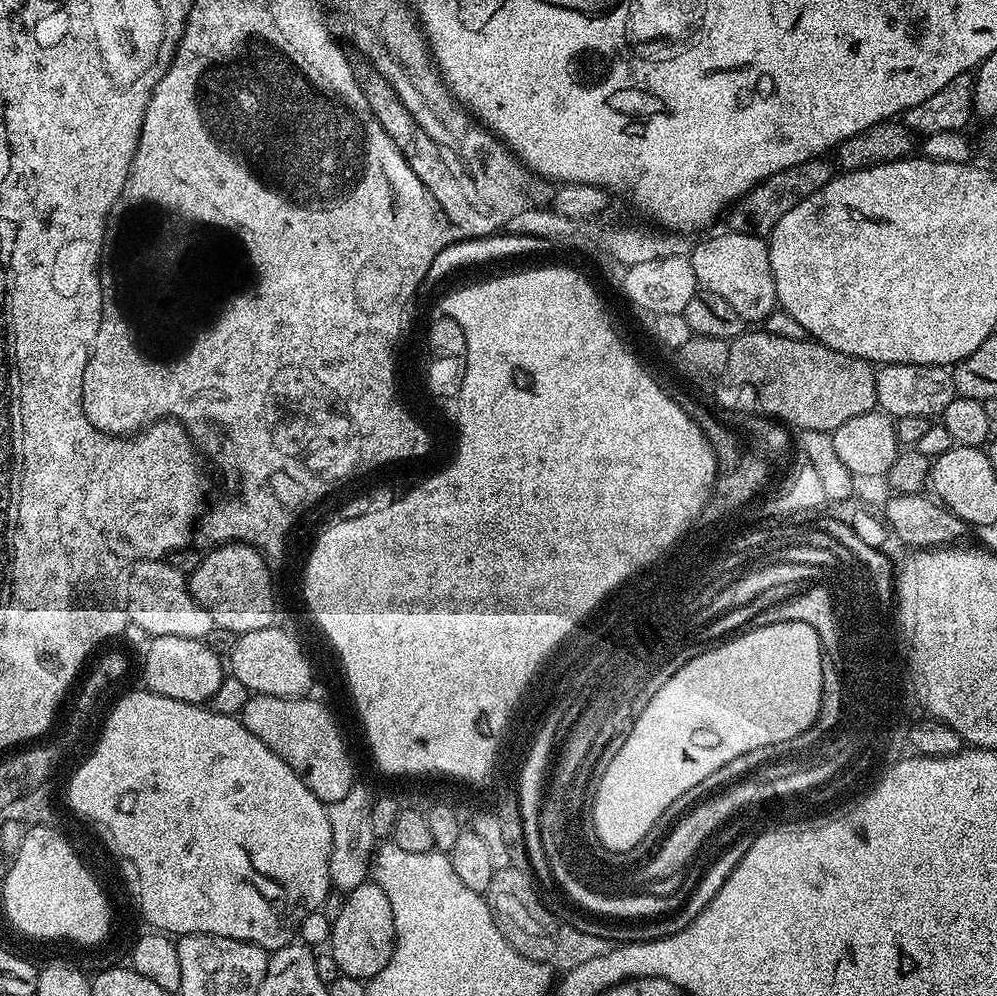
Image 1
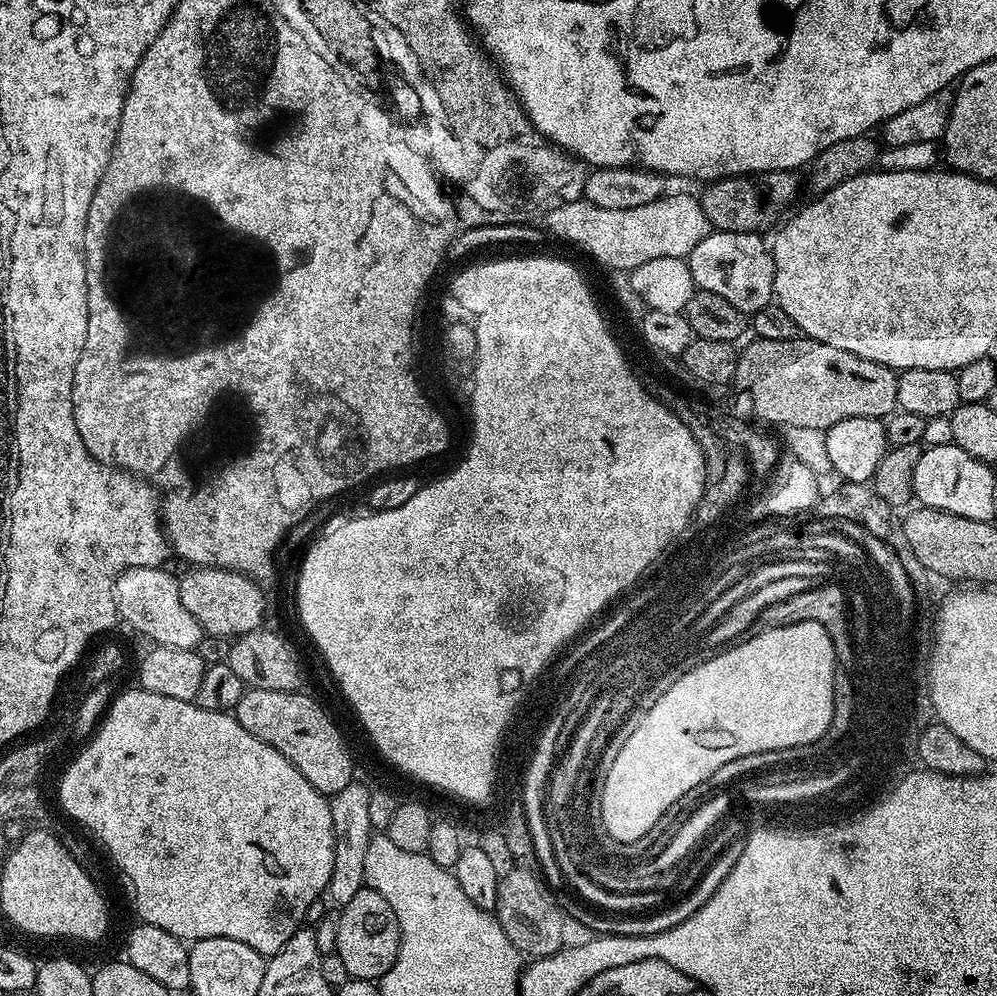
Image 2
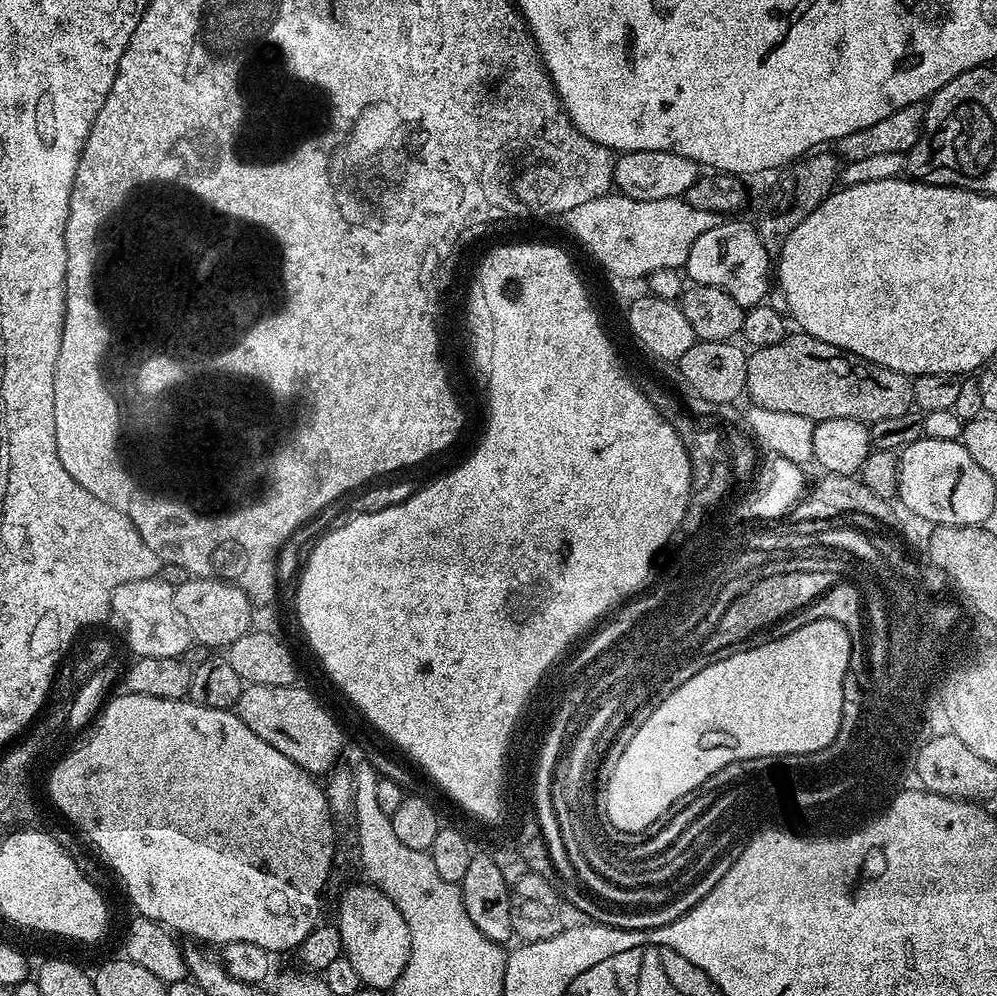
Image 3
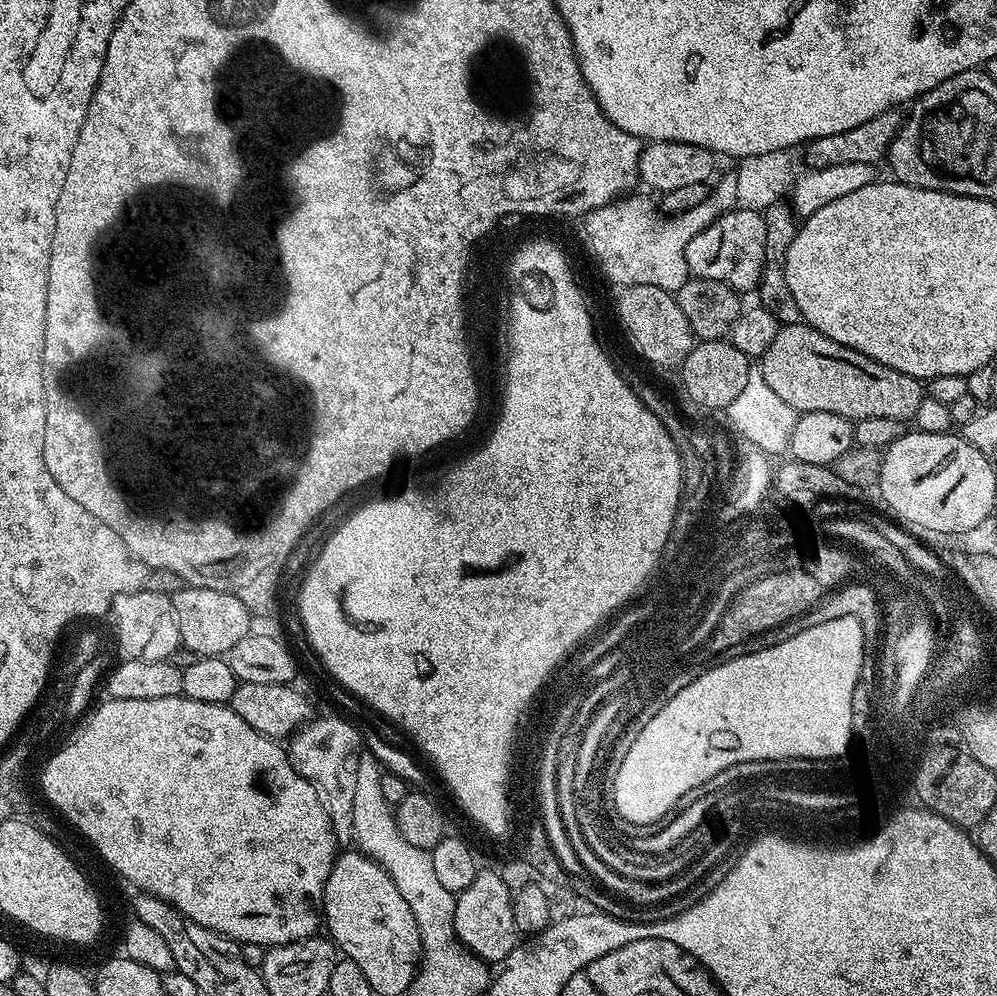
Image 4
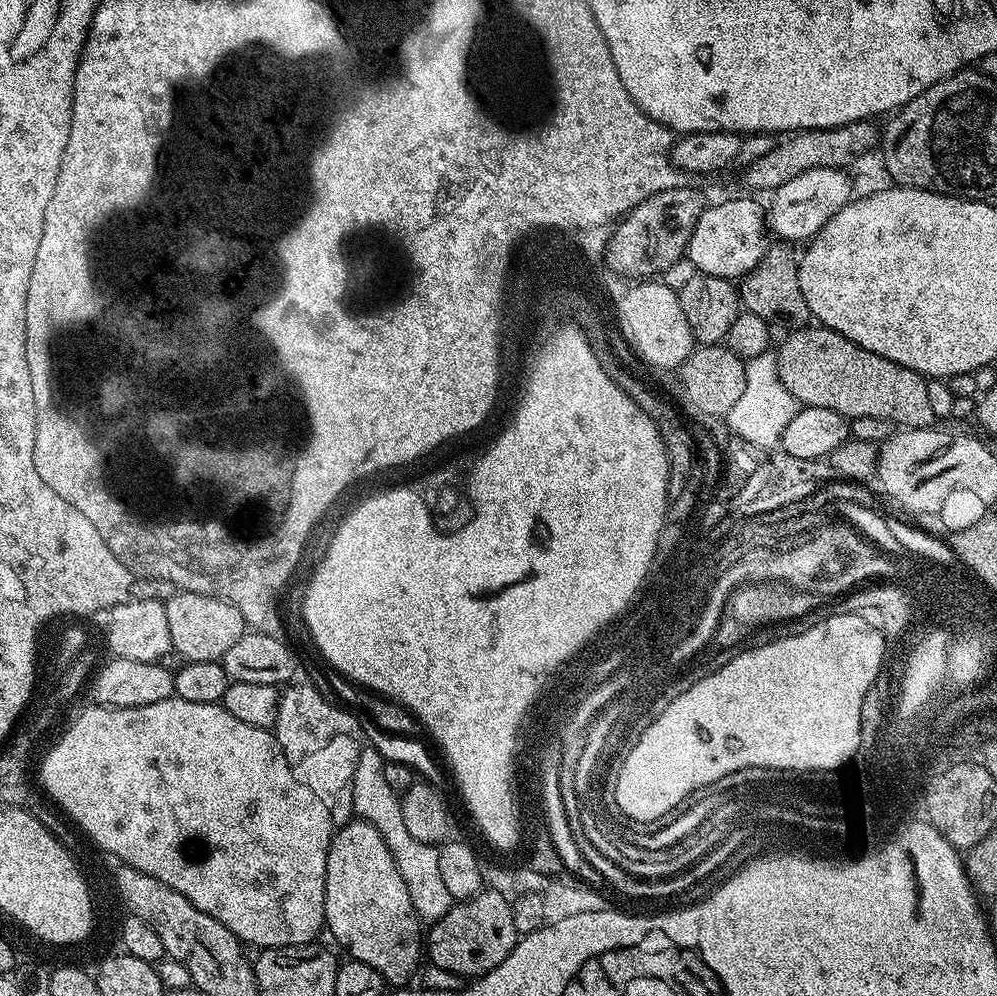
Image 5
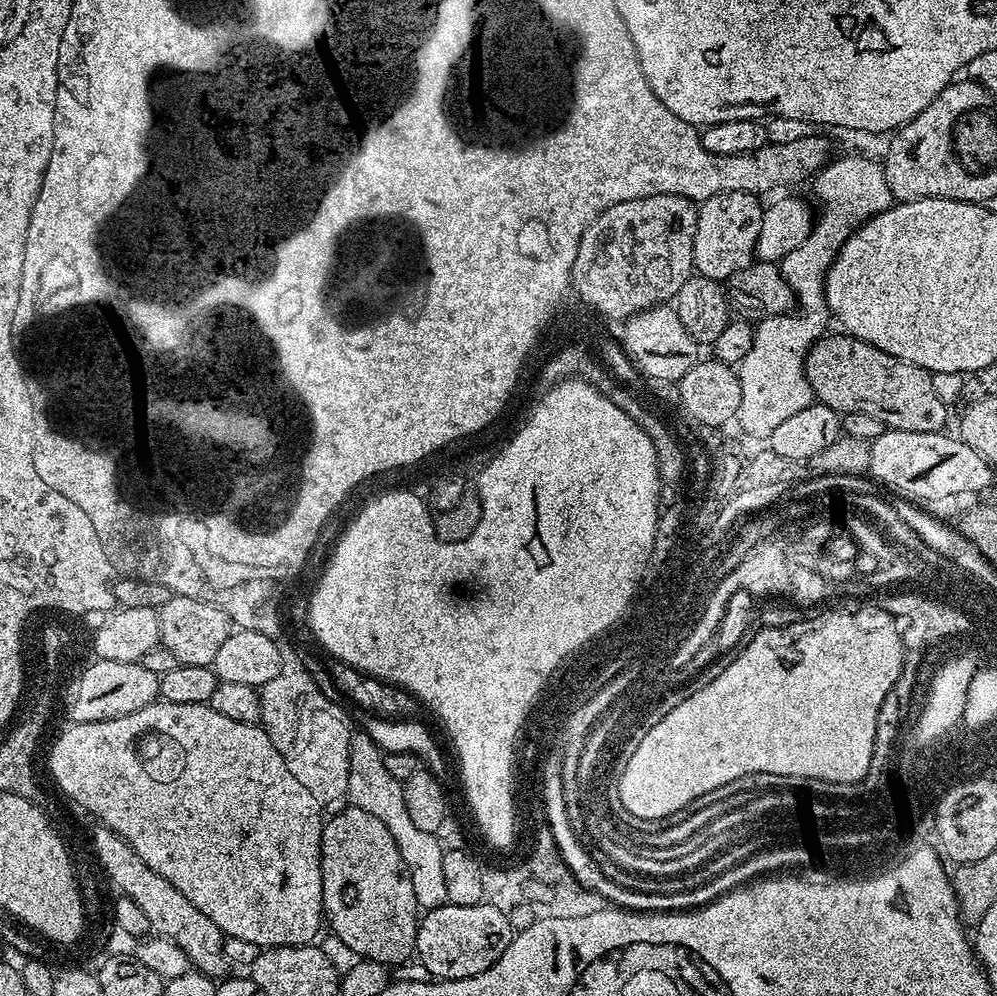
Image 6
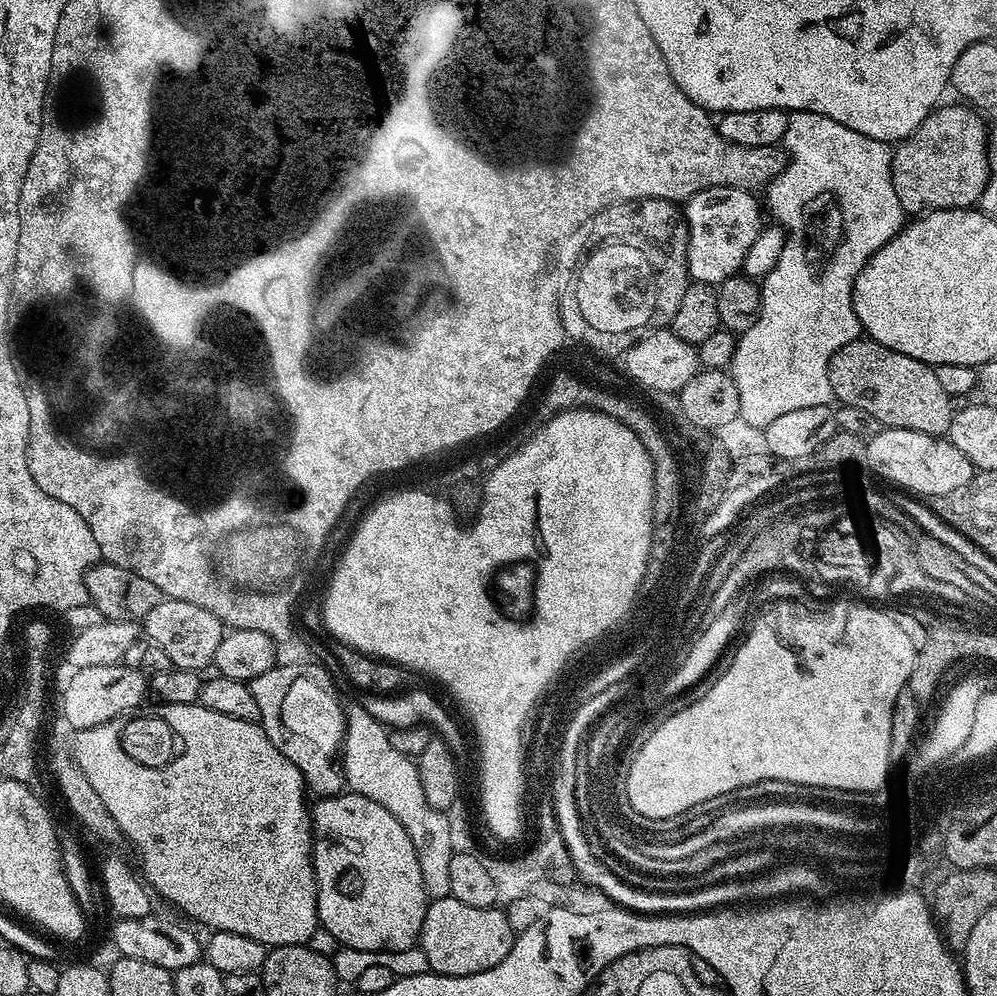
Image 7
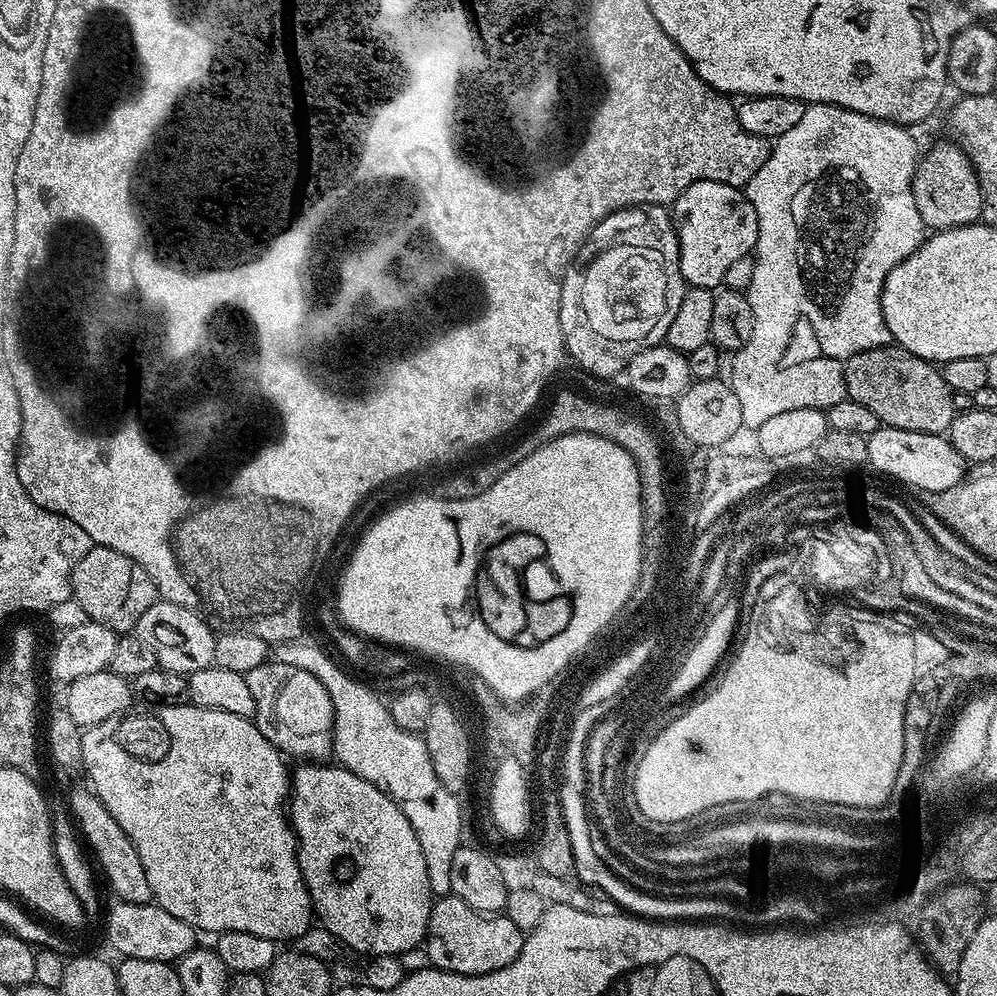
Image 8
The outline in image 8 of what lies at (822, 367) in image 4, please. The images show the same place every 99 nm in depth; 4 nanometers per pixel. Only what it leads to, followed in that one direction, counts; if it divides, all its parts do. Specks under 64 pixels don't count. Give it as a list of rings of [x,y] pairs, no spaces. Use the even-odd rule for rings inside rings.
[[[895,343],[883,344],[881,348],[862,350],[850,357],[844,366],[844,385],[848,391],[847,399],[859,402],[872,413],[878,414],[880,423],[885,428],[939,436],[947,433],[952,419],[958,415],[952,401],[953,391],[946,386],[943,371],[933,361],[918,358],[914,354],[910,354],[910,350],[901,348]]]

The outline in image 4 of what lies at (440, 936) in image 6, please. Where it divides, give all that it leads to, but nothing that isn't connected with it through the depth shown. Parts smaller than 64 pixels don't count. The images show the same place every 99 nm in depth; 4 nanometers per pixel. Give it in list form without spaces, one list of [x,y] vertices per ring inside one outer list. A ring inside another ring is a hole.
[[[480,870],[477,871],[474,882],[470,882],[470,886],[466,886],[466,890],[456,896],[454,930],[457,940],[478,959],[492,966],[507,960],[518,943],[512,909],[513,895],[514,892],[507,888],[497,872]]]

